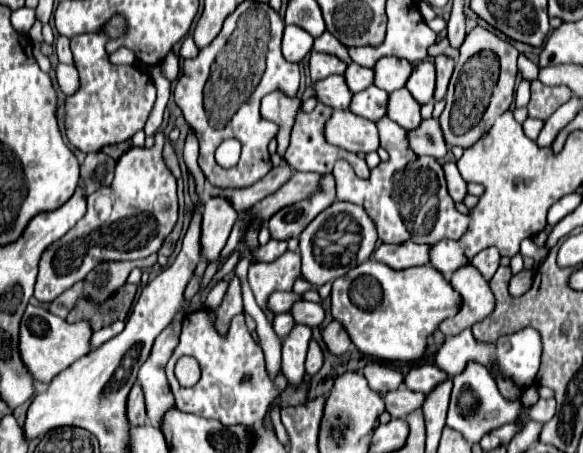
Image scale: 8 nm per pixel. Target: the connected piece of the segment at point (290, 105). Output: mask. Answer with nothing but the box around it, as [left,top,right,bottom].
[261,91,301,159]

